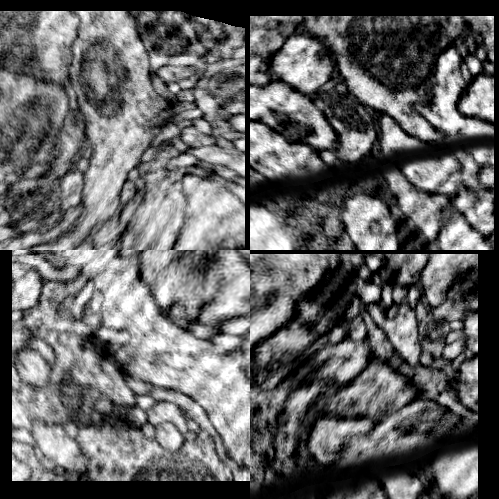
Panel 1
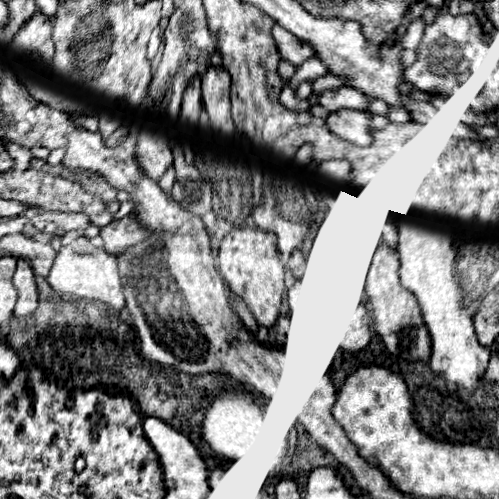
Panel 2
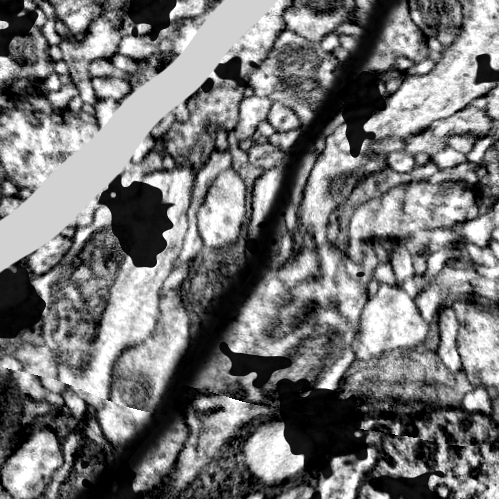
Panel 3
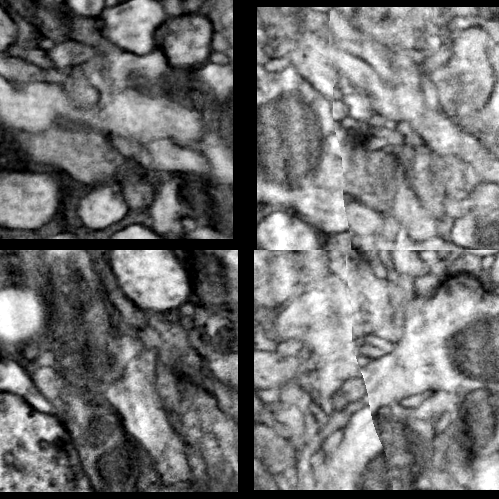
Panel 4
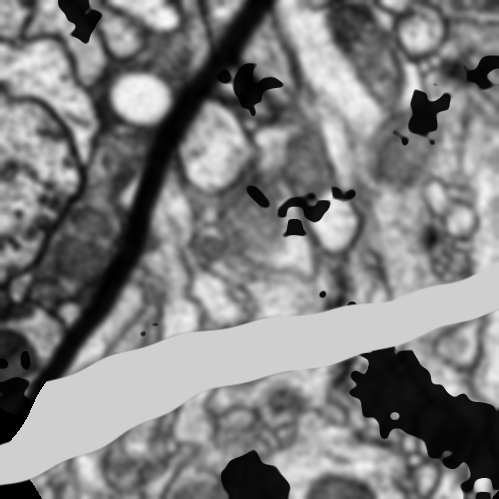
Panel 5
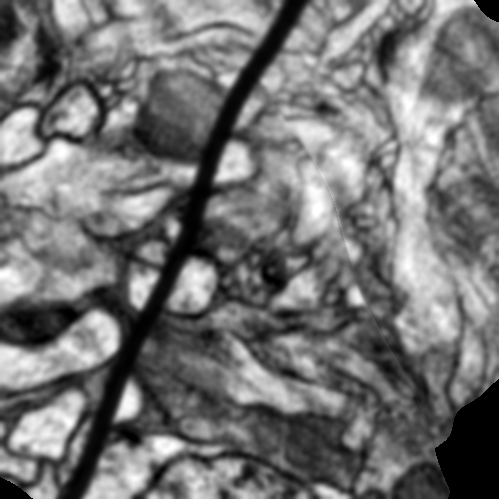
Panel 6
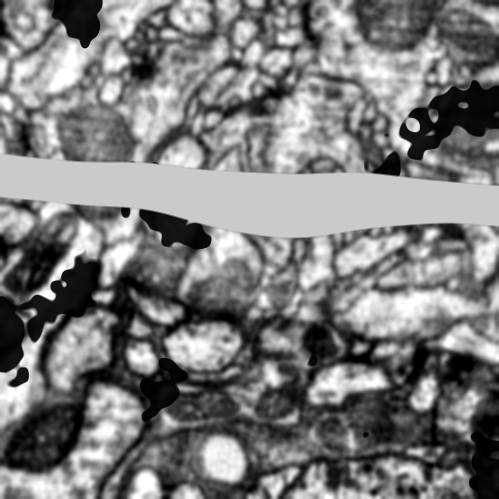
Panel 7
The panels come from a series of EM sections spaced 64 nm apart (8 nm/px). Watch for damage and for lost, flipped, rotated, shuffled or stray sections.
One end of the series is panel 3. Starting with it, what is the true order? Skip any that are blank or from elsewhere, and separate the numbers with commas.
3, 2, 5, 7, 4, 6, 1

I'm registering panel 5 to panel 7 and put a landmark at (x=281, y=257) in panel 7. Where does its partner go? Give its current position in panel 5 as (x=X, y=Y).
(x=242, y=275)

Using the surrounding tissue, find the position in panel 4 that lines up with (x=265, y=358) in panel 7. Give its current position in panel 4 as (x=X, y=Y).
(x=150, y=339)

